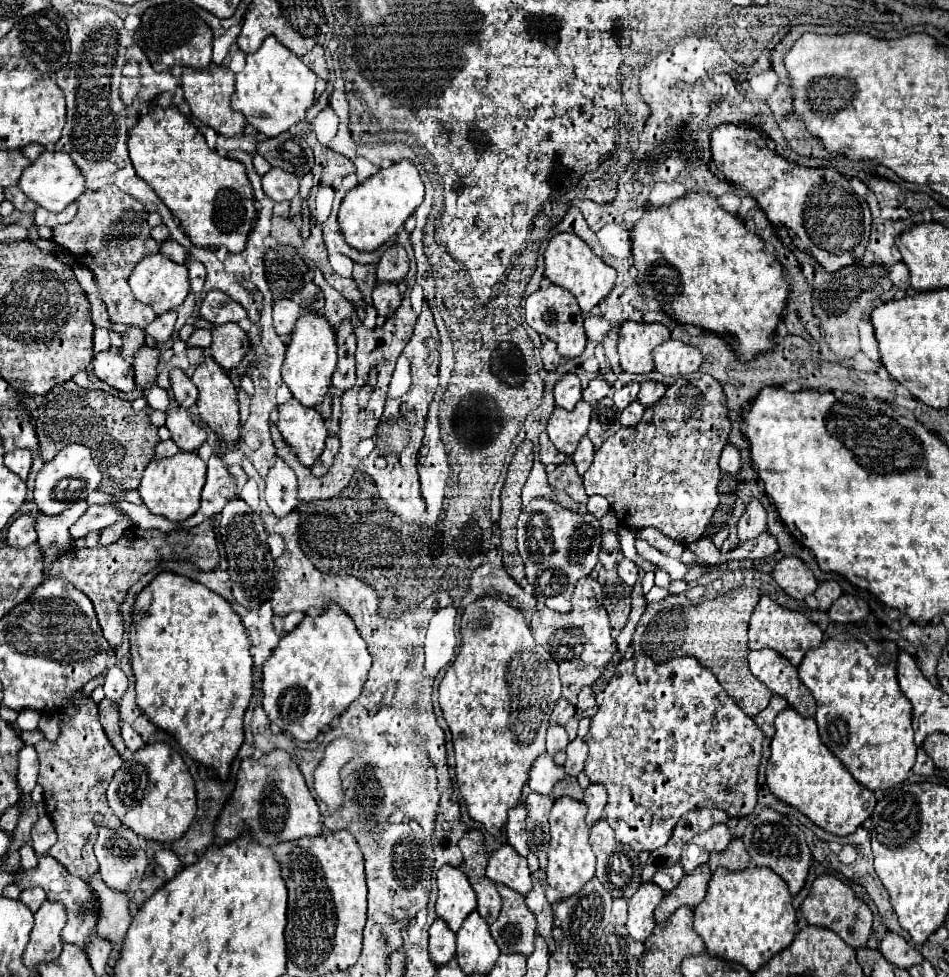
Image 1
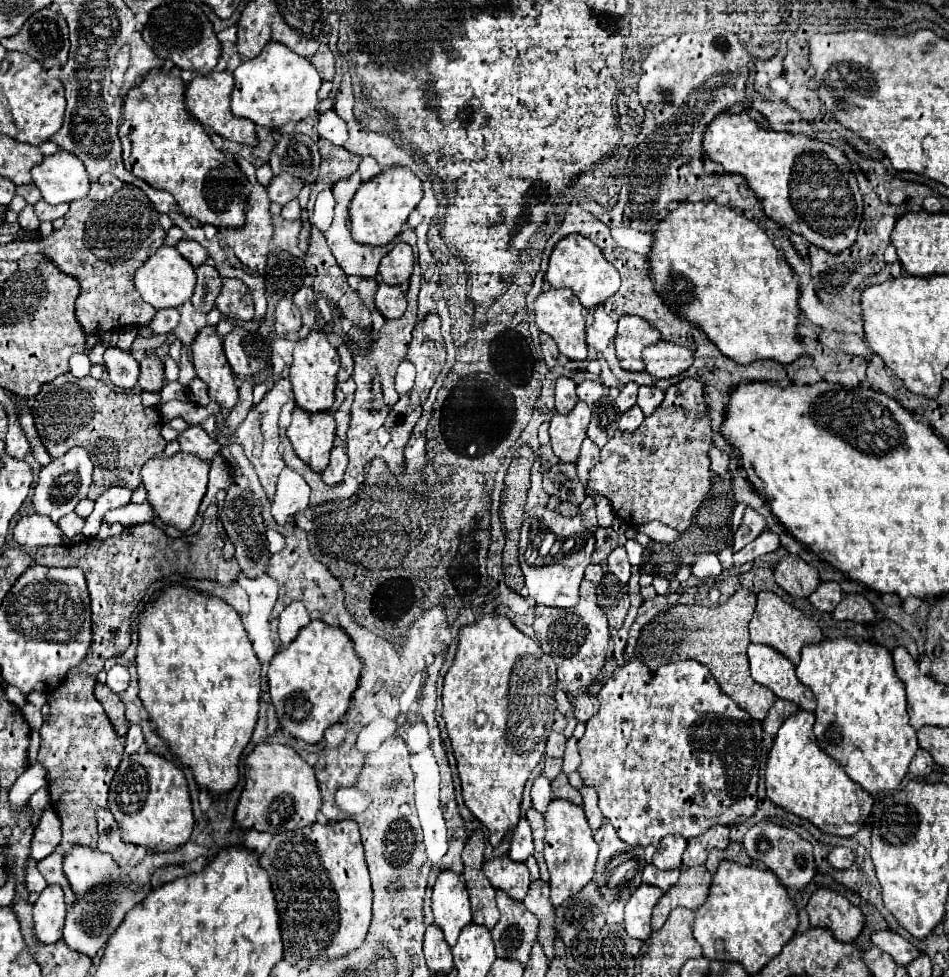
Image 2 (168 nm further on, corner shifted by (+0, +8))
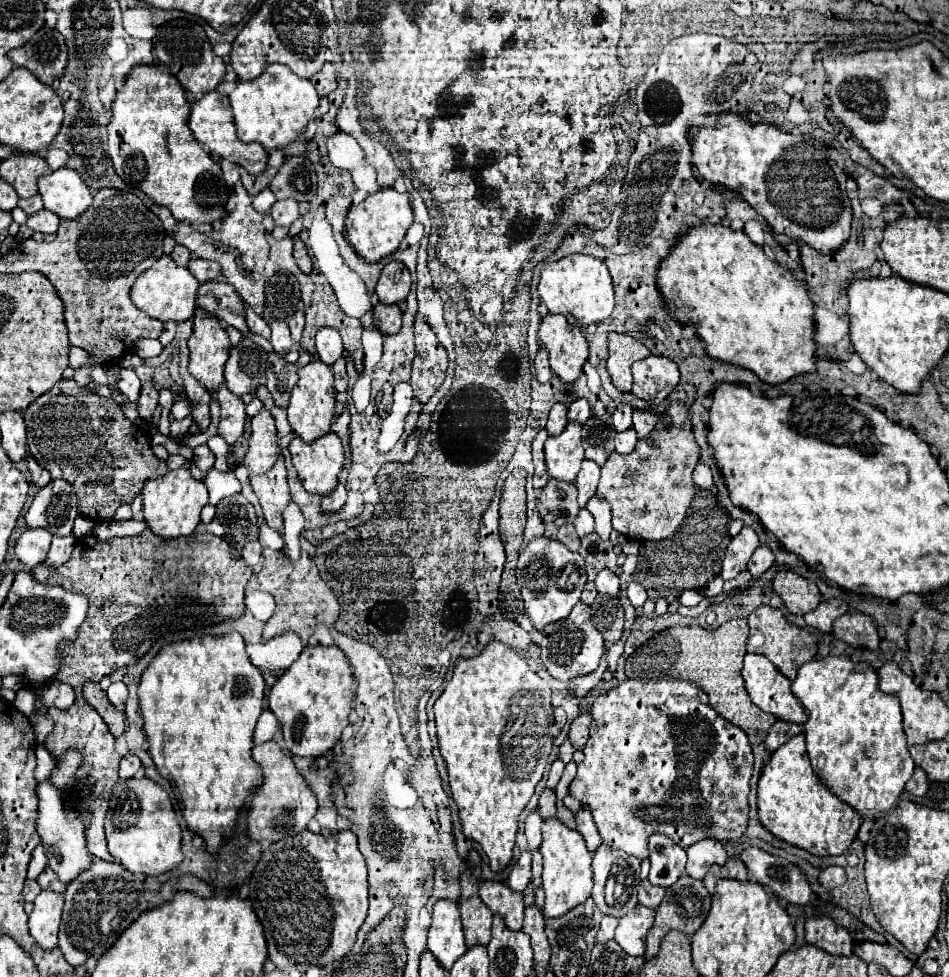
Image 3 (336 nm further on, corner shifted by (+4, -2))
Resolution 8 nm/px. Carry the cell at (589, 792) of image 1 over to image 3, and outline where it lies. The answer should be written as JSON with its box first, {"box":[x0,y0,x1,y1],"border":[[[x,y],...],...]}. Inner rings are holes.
{"box":[576,807,602,851],"border":[[[582,807],[582,809],[576,813],[576,823],[578,823],[576,829],[582,833],[582,837],[584,837],[584,841],[586,841],[586,847],[588,847],[590,851],[596,851],[598,845],[602,843],[602,837],[598,835],[598,829],[596,829],[596,825],[594,825],[594,819],[592,819],[590,811]]]}

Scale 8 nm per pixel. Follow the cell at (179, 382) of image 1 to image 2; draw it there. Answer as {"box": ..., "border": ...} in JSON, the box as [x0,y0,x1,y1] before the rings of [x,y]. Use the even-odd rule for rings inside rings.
{"box":[188,379,210,407],"border":[[[192,379],[192,383],[190,383],[188,389],[190,389],[190,393],[192,393],[192,401],[194,401],[194,403],[198,403],[198,405],[202,405],[202,407],[206,407],[206,405],[210,403],[208,387],[204,385],[204,381]]]}

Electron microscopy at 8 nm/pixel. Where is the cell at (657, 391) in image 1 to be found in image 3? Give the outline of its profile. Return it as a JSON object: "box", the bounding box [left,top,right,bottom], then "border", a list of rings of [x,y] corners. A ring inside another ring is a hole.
{"box":[632,409,658,437],"border":[[[636,409],[636,411],[634,411],[634,425],[632,425],[632,427],[636,429],[636,433],[638,433],[640,437],[646,437],[646,435],[654,429],[656,419],[658,419],[658,415],[656,415],[656,413]]]}

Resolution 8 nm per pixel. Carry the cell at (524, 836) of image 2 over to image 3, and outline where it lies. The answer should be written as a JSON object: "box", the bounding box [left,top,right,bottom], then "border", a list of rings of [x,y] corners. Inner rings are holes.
{"box":[508,851,532,891],"border":[[[522,851],[510,877],[508,877],[508,887],[512,887],[514,891],[524,891],[524,887],[530,883],[530,863],[532,863],[532,855],[528,851]]]}

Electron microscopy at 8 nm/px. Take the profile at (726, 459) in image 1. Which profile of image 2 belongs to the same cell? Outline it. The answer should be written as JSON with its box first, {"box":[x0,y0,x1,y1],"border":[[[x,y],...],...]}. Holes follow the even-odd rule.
{"box":[708,447,730,477],"border":[[[710,447],[708,457],[710,457],[710,469],[712,469],[716,475],[726,477],[726,475],[728,475],[728,461],[730,461],[730,457],[728,457],[724,451],[716,449],[716,447]]]}

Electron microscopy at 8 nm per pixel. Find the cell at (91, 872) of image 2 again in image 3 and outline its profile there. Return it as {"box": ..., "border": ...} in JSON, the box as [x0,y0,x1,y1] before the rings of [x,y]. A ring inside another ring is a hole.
{"box":[36,781,92,885],"border":[[[44,781],[42,785],[36,787],[36,795],[38,795],[38,819],[36,819],[36,829],[38,835],[46,847],[46,857],[48,857],[48,865],[52,867],[52,871],[58,875],[58,879],[68,885],[72,883],[80,873],[90,869],[92,863],[92,855],[86,847],[86,837],[84,837],[84,827],[78,819],[78,815],[68,815],[64,811],[64,793],[60,789],[56,789],[50,781]]]}

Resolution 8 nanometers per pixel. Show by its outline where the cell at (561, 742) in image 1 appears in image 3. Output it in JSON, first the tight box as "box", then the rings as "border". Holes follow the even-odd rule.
{"box":[546,759,564,789],"border":[[[556,759],[556,761],[552,763],[552,767],[550,767],[550,773],[548,773],[548,783],[546,783],[546,785],[548,785],[550,789],[556,787],[556,783],[560,781],[562,771],[564,771],[564,763],[562,763],[560,759]]]}

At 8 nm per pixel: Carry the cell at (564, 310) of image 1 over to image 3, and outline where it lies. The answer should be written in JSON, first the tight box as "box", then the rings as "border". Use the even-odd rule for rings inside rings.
{"box":[538,313,588,383],"border":[[[548,313],[540,321],[538,339],[550,353],[552,371],[564,383],[576,381],[588,359],[588,343],[582,329],[568,323],[568,319],[560,313]]]}

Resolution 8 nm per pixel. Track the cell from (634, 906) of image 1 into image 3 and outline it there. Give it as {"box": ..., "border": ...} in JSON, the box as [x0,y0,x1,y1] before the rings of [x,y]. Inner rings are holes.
{"box":[616,905,654,955],"border":[[[636,905],[632,911],[628,911],[620,925],[616,927],[616,943],[628,953],[628,955],[644,955],[646,949],[646,933],[654,923],[654,909]]]}

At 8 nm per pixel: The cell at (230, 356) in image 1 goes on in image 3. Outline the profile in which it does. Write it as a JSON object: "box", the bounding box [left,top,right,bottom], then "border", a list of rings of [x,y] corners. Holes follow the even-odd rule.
{"box":[224,339,266,395],"border":[[[242,339],[230,349],[224,367],[226,387],[236,395],[256,393],[256,389],[266,383],[266,357],[264,349],[248,339]]]}

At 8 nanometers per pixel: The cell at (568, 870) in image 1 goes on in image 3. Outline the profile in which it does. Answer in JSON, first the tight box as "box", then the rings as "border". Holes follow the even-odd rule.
{"box":[540,817,592,917],"border":[[[550,817],[544,821],[540,853],[544,857],[544,873],[542,873],[542,887],[546,893],[544,915],[546,917],[560,917],[590,897],[590,891],[592,891],[592,855],[586,849],[582,835],[574,829],[568,829],[558,817]]]}

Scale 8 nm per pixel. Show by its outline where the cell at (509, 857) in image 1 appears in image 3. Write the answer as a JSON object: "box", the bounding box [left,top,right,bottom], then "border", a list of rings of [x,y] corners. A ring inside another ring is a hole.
{"box":[480,881,524,929],"border":[[[484,881],[480,885],[480,899],[492,909],[492,913],[500,913],[504,917],[506,927],[522,929],[524,901],[522,893],[512,891],[508,885],[500,881]]]}

